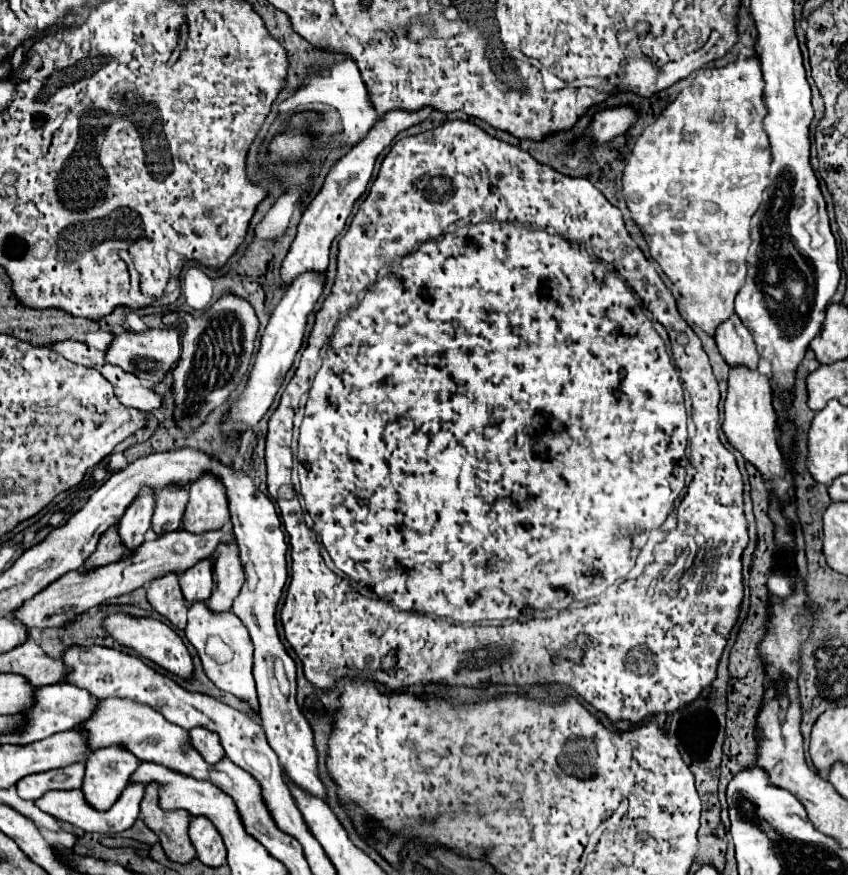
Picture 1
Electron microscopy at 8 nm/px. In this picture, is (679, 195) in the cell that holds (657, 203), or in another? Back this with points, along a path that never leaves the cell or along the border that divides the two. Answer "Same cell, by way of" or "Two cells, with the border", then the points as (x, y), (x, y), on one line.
Same cell, by way of (669, 200)

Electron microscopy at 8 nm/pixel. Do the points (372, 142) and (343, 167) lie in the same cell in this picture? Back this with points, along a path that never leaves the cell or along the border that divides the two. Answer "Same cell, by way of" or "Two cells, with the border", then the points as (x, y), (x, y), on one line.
Same cell, by way of (354, 165)

